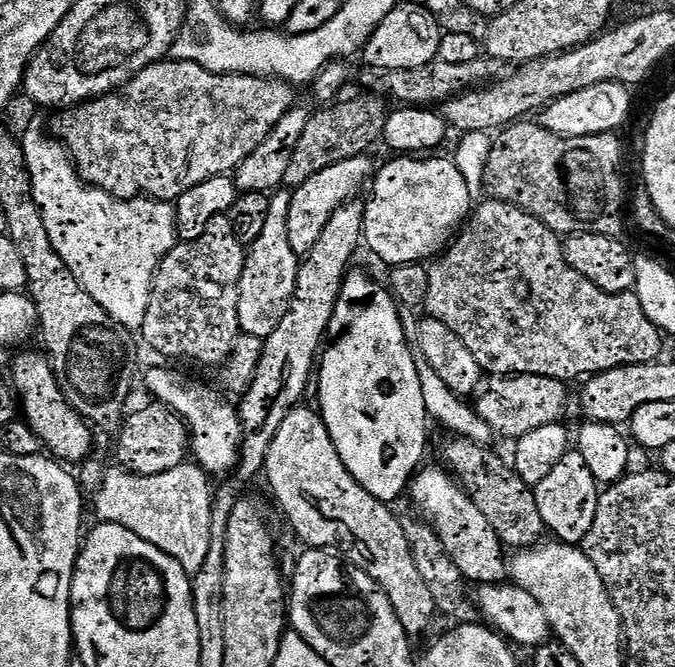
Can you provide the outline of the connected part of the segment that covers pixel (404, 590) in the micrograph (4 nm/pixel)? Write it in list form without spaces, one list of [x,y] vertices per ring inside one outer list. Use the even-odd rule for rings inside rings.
[[[297,406],[283,418],[270,442],[268,456],[263,464],[263,471],[268,472],[268,484],[272,487],[289,526],[296,531],[297,538],[304,546],[325,550],[339,549],[347,563],[353,568],[361,568],[384,591],[386,598],[390,598],[390,606],[394,606],[394,614],[398,614],[398,622],[402,622],[402,630],[406,630],[410,638],[417,638],[416,636],[422,635],[431,626],[432,619],[437,619],[438,613],[426,582],[422,582],[422,574],[418,574],[418,566],[414,566],[406,534],[400,525],[400,516],[392,513],[385,501],[374,499],[349,474],[330,438],[328,427],[313,409],[312,412],[304,406]]]

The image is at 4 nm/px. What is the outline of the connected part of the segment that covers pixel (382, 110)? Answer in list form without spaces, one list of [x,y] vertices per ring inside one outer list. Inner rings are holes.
[[[362,94],[360,98],[341,102],[331,105],[331,110],[315,111],[306,124],[306,130],[302,132],[286,170],[283,185],[287,189],[295,190],[314,174],[321,173],[338,162],[363,155],[368,150],[367,147],[383,135],[388,106],[385,106],[387,103],[381,97]]]

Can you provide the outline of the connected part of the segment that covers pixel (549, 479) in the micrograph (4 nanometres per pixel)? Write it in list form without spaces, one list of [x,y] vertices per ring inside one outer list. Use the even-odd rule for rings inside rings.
[[[569,450],[542,478],[540,484],[535,485],[536,494],[536,515],[539,523],[544,524],[553,532],[555,539],[561,544],[583,545],[586,534],[590,534],[590,526],[594,526],[594,514],[598,510],[601,489],[598,487],[597,480],[590,472],[589,466],[582,458],[582,454],[577,450]]]

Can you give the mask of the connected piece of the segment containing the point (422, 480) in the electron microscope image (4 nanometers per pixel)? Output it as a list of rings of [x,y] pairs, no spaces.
[[[421,467],[410,481],[410,496],[417,504],[419,515],[438,534],[442,546],[446,546],[446,554],[458,566],[458,570],[464,575],[465,581],[473,585],[503,584],[509,575],[510,568],[506,563],[506,549],[500,543],[498,534],[494,534],[494,526],[486,522],[482,510],[470,502],[470,498],[464,489],[456,483],[455,479],[443,467]]]

